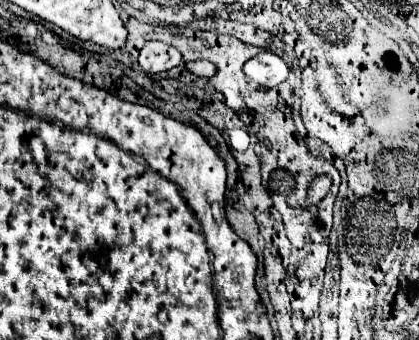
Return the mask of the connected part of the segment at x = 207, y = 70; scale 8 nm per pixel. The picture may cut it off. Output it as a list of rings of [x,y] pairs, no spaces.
[[[199,60],[199,62],[191,62],[191,64],[187,64],[187,68],[193,72],[193,74],[199,74],[199,76],[205,76],[205,78],[209,78],[209,76],[213,76],[215,74],[215,66],[211,64],[211,62],[207,62],[207,60]]]

